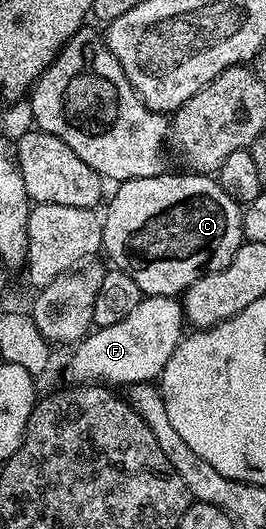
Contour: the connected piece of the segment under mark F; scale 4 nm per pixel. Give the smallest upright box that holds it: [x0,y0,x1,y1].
[67,295,185,385]

